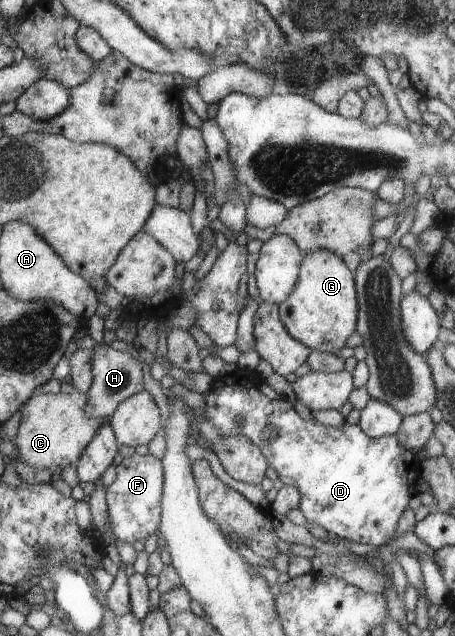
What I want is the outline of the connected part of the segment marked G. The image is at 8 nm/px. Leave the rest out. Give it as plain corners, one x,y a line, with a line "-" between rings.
320,249
309,252
301,264
297,286
289,298
279,304
282,324
290,336
311,348
312,352
335,354
342,350
357,329
359,304
356,304
354,275
337,254

